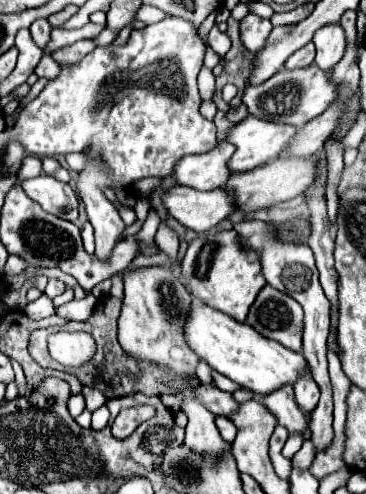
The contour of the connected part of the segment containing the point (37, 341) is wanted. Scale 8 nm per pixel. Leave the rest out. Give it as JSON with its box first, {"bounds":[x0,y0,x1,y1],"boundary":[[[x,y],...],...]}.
{"bounds":[28,330,53,363],"boundary":[[[35,330],[30,335],[28,351],[33,359],[38,363],[38,353],[46,353],[46,336],[53,330]]]}

